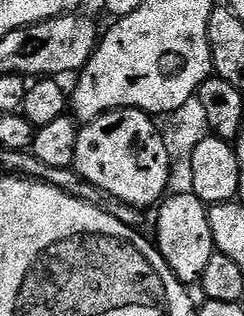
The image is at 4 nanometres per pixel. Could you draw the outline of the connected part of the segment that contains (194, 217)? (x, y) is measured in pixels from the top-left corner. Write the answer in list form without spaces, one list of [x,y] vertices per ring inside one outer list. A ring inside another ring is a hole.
[[[190,190],[171,193],[161,201],[157,209],[156,236],[154,242],[171,272],[185,286],[199,283],[203,270],[215,252],[213,230],[209,224],[208,206]]]

